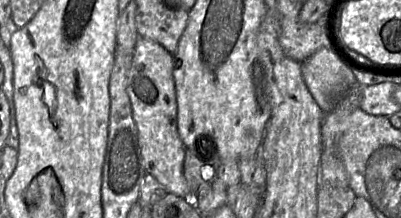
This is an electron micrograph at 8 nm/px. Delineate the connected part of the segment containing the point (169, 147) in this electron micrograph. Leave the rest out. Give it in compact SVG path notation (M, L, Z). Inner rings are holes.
M139 36L127 76L127 93L138 130L138 142L144 168L168 193L192 199L192 191L183 174L186 148L177 128L177 101L173 79L174 58L160 44Z

